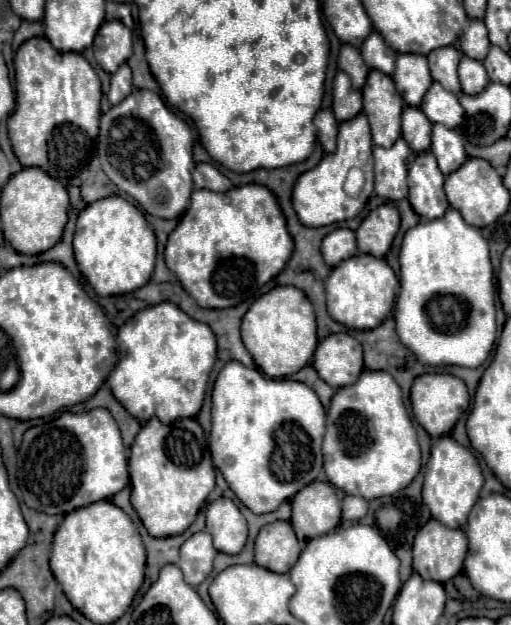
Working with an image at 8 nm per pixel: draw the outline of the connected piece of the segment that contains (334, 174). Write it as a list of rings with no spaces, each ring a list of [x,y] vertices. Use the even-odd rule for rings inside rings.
[[[360,112],[360,116],[354,116],[352,120],[340,122],[338,126],[338,140],[336,140],[336,152],[324,154],[324,158],[308,172],[300,174],[292,188],[292,206],[298,214],[300,224],[304,226],[328,226],[334,222],[350,220],[354,218],[366,204],[368,196],[372,194],[372,136],[368,128],[368,118]],[[350,168],[362,168],[366,174],[366,186],[358,198],[348,198],[342,190],[342,182]]]

